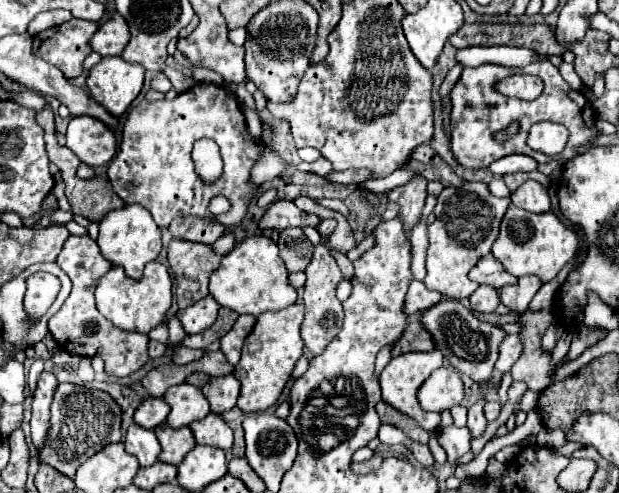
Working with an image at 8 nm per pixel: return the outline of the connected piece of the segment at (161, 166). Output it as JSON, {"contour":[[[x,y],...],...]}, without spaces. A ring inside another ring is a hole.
{"contour":[[[203,82],[195,84],[173,100],[143,100],[133,106],[123,126],[119,152],[111,160],[107,176],[115,188],[115,194],[125,204],[143,204],[159,228],[167,228],[177,216],[197,216],[209,218],[223,224],[225,230],[231,230],[243,222],[253,196],[261,188],[251,182],[251,168],[257,164],[263,152],[263,140],[251,136],[245,126],[245,116],[237,96],[227,86]],[[199,138],[211,138],[221,148],[225,164],[223,176],[213,186],[203,186],[193,170],[191,152],[193,142]],[[219,194],[231,200],[231,210],[227,214],[211,214],[207,208],[209,200]]]}

